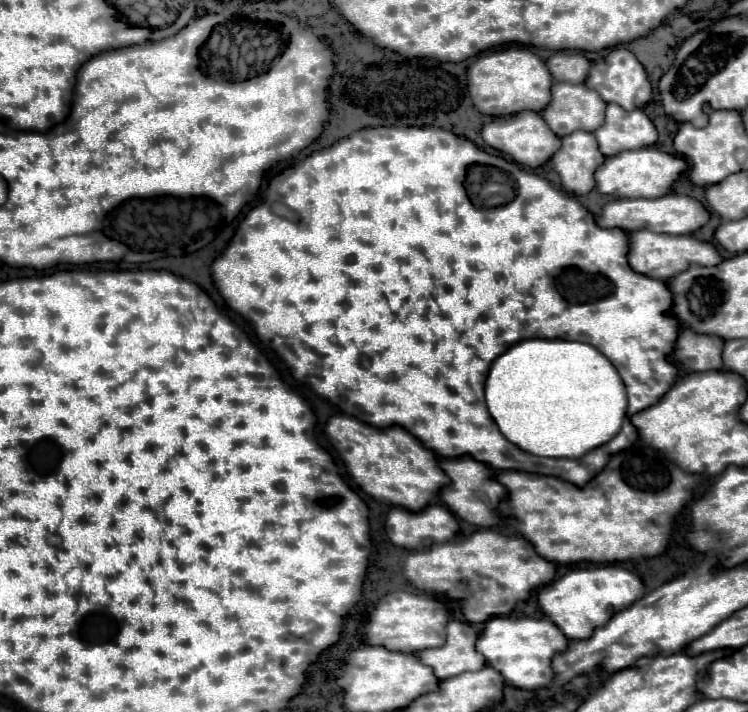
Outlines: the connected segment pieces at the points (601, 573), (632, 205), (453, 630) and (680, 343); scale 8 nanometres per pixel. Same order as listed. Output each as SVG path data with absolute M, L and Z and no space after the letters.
M609 564L609 566L577 568L567 572L565 576L543 586L537 594L537 602L543 614L553 624L557 624L569 640L583 640L589 638L597 626L607 624L615 612L625 610L641 596L643 596L643 582L639 580L639 576L623 566Z
M667 194L655 200L645 200L645 198L613 200L607 202L601 214L595 218L597 226L601 228L621 228L625 232L637 232L641 228L649 228L651 232L661 232L661 234L691 234L697 228L701 228L707 220L709 220L709 212L703 208L701 202L677 194Z
M449 620L445 644L439 648L421 650L415 656L425 666L433 668L437 680L445 680L461 672L469 672L485 666L485 660L481 660L481 654L473 648L475 640L477 640L477 632L473 630L471 624Z
M683 328L667 360L683 372L721 370L721 348L723 340L717 340L717 336L693 336Z

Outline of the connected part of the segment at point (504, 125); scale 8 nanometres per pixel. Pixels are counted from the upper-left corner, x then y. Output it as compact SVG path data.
M519 112L507 117L496 118L489 124L483 124L481 138L491 148L511 156L517 164L527 166L527 168L537 168L537 166L545 164L549 160L549 156L553 156L553 152L561 146L561 140L553 132L549 132L549 126L545 124L545 120L541 120L541 116L537 112Z

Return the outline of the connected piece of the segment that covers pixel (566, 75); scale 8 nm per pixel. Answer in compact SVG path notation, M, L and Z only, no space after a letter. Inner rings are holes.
M555 52L547 58L547 68L557 82L571 82L581 84L585 80L585 72L589 70L589 60L581 54L569 54L569 52Z

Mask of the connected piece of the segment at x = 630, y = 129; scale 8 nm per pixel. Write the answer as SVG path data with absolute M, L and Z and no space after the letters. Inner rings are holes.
M607 104L605 122L593 132L603 156L613 156L629 148L645 148L657 142L653 122L641 110L623 110L617 104Z

